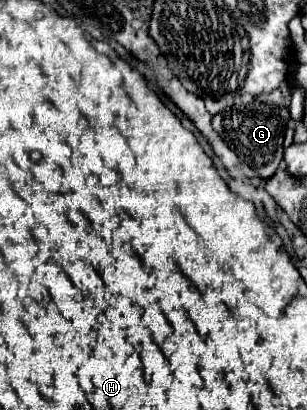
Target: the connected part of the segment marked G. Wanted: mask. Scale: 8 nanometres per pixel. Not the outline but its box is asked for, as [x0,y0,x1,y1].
[212,99,290,179]

